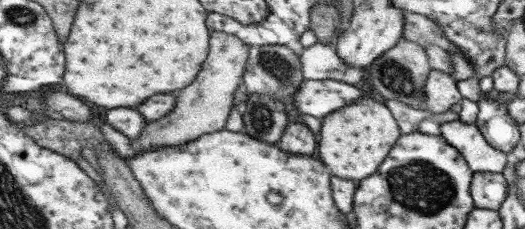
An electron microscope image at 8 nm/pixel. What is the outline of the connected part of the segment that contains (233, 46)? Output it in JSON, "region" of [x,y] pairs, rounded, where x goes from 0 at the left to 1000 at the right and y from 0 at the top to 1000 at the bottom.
{"region":[[[419,131],[402,135],[396,183],[400,183],[396,253],[385,279],[377,349],[370,349],[370,367],[362,367],[362,384],[341,397],[335,472],[328,489],[305,524],[282,537],[263,603],[250,607],[251,681],[297,646],[358,629],[387,585],[427,568],[427,550],[442,498],[442,463],[450,459],[448,419],[453,380],[467,354],[463,332],[470,301],[480,201],[450,153],[419,140]]]}

